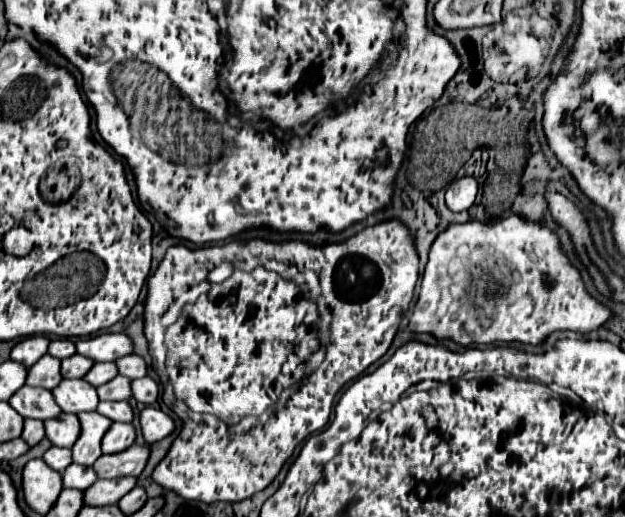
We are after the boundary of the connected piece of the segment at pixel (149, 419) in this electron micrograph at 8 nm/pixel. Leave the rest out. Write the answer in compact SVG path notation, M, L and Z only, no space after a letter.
M144 407L140 411L140 427L146 443L156 443L174 431L174 421L166 413L154 407Z

